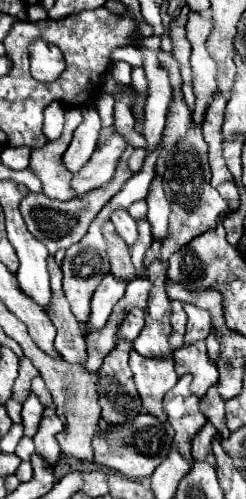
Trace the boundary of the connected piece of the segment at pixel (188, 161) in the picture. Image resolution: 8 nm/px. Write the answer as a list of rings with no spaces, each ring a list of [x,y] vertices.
[[[194,123],[188,129],[188,135],[176,143],[174,151],[168,155],[166,161],[166,173],[164,173],[164,191],[168,195],[172,213],[170,213],[170,229],[168,237],[162,241],[162,261],[166,263],[170,255],[174,255],[180,247],[184,247],[188,241],[192,241],[196,235],[204,233],[206,229],[216,225],[218,215],[222,215],[228,209],[228,203],[220,199],[220,193],[210,187],[210,167],[206,157],[206,141],[202,139],[200,127]]]

